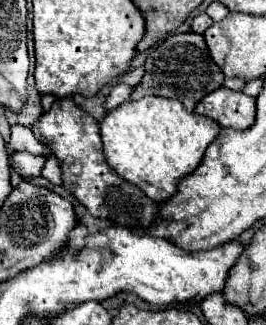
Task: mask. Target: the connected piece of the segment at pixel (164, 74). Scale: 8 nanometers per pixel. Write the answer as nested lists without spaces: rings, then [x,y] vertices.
[[[193,31],[189,33],[175,33],[167,37],[159,47],[155,47],[147,59],[145,59],[145,75],[139,85],[133,87],[129,99],[141,99],[145,95],[161,95],[169,99],[179,99],[185,109],[191,113],[197,103],[209,95],[211,91],[219,89],[223,85],[223,73],[215,65],[215,61],[209,55],[209,49],[205,45],[203,35],[197,35]]]

